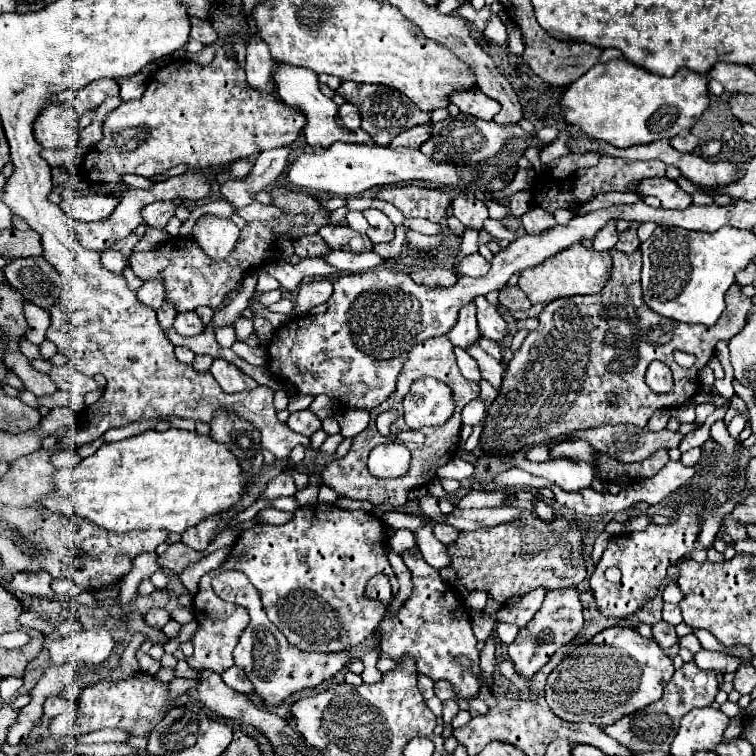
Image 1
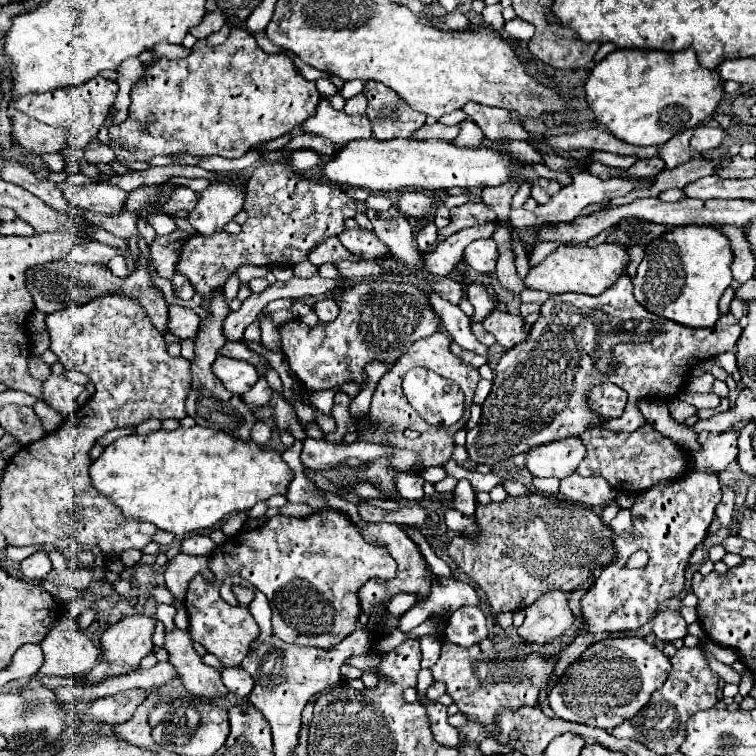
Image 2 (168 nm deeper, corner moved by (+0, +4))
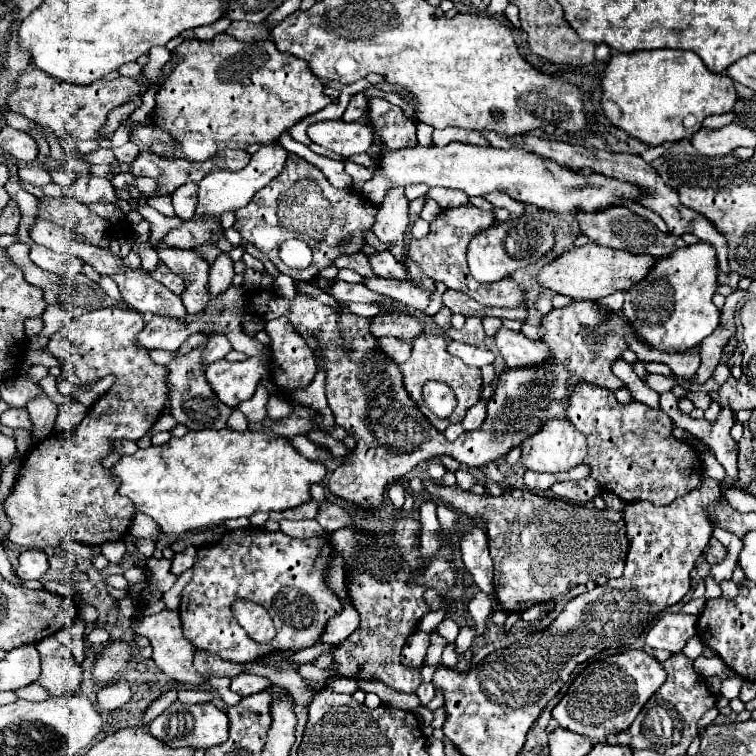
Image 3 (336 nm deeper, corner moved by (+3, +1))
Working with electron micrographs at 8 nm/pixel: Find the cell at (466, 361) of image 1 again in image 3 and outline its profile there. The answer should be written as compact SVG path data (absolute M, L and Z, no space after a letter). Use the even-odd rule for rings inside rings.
M450 341L448 351L450 351L450 355L460 357L466 365L474 365L477 368L494 363L494 353L483 344L477 347L464 345L464 343L458 343L458 341Z

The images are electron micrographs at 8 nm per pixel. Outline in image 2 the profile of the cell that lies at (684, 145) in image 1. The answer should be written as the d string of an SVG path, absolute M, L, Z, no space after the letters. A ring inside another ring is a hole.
M697 126L695 132L693 132L693 138L691 138L691 148L697 150L697 152L703 152L703 150L711 150L711 148L717 148L723 138L727 136L727 132L723 128L709 128L709 126Z

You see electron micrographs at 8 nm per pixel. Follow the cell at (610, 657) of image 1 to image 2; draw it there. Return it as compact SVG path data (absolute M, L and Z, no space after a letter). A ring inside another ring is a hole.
M607 638L589 646L581 658L567 668L549 692L549 706L561 720L609 732L633 718L649 702L651 694L667 680L669 672L669 658L643 638Z

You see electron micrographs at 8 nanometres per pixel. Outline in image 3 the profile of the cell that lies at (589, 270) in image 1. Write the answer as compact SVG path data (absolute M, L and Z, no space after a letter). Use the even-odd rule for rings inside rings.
M588 243L584 247L568 249L558 259L544 265L538 271L538 283L560 295L568 295L570 299L576 299L576 301L580 301L580 299L596 301L596 299L608 297L614 291L630 289L634 283L638 283L640 279L646 277L646 273L650 271L652 265L654 265L652 255L632 255L628 251Z

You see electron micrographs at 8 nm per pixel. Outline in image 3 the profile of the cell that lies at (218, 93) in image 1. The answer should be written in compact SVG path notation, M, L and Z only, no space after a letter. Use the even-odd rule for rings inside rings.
M228 33L216 35L212 41L186 39L178 49L172 51L178 55L178 67L168 73L156 93L156 105L150 113L150 121L156 127L162 127L174 145L154 143L152 153L168 159L188 159L188 161L206 161L220 149L246 149L248 145L270 145L278 137L296 125L300 119L318 113L330 105L330 97L324 95L322 81L312 75L310 67L288 53L280 53L272 39L264 41L238 41Z

